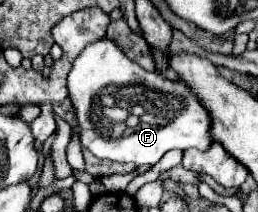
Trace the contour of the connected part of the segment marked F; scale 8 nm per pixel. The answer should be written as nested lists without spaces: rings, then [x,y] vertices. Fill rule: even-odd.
[[[103,37],[81,51],[69,73],[67,87],[69,97],[77,109],[77,121],[81,125],[81,145],[99,159],[135,163],[137,167],[141,167],[155,165],[171,149],[207,151],[207,147],[211,147],[213,143],[209,131],[211,117],[203,103],[199,103],[195,93],[191,93],[191,89],[185,87],[183,81],[171,81],[157,71],[155,73],[143,71],[109,37]],[[147,89],[157,91],[157,95],[143,95]]]

